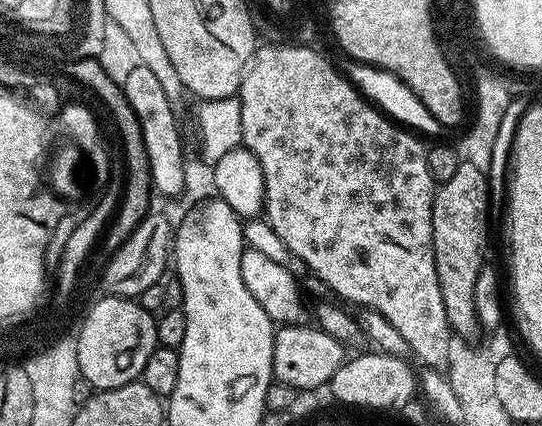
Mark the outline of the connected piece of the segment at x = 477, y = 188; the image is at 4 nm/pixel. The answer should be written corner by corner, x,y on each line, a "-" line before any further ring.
463,160
454,175
434,191
432,202
432,248
444,312
450,329
466,340
476,339
481,330
474,312
474,294
475,281
487,262
489,184
486,177
486,171

